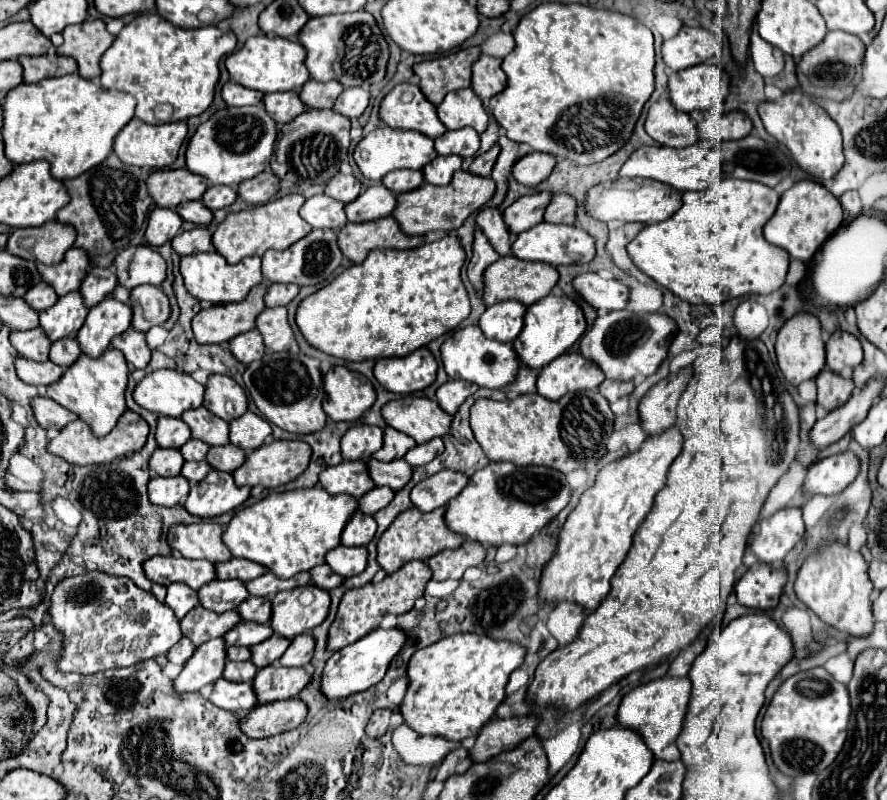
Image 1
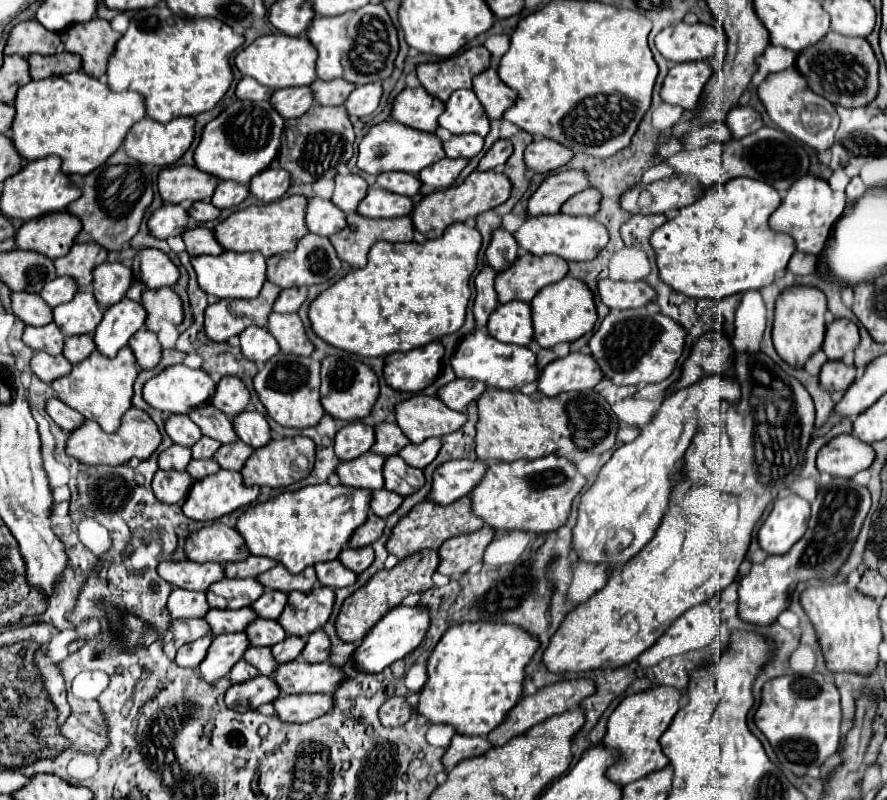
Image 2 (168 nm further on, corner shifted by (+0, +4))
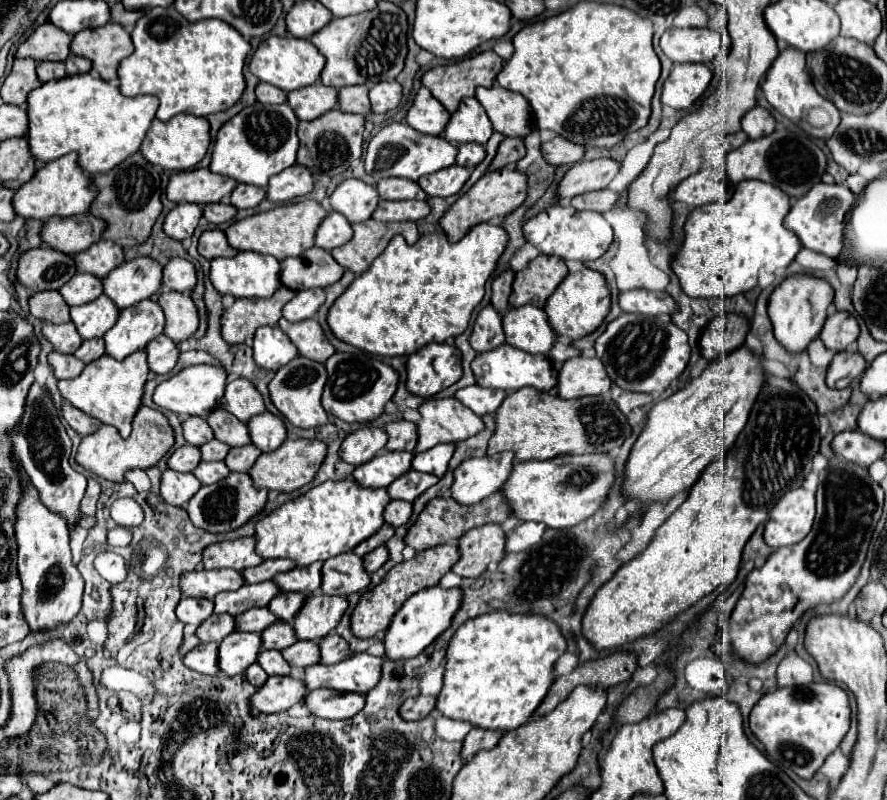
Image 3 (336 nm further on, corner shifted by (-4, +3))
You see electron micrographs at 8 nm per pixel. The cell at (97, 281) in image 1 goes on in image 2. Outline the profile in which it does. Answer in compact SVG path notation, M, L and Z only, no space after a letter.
M102 263L94 269L94 297L102 305L102 309L108 309L126 295L132 281L134 273L130 267L122 263Z

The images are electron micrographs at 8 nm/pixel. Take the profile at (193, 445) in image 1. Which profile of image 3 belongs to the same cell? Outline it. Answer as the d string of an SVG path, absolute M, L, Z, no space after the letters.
M210 440L206 444L200 446L200 452L202 452L202 460L224 460L226 454L228 454L230 446L228 444L222 444L220 440Z

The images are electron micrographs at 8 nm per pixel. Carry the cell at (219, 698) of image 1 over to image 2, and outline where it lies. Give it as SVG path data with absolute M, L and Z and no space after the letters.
M258 675L246 683L236 683L226 691L226 705L234 711L258 709L264 703L272 703L280 695L280 689L272 677Z

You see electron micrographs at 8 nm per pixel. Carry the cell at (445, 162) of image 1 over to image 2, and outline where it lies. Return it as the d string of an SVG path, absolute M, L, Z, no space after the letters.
M442 159L426 169L420 171L420 181L430 187L430 189L446 189L450 187L456 177L460 175L460 171L468 165L468 159Z

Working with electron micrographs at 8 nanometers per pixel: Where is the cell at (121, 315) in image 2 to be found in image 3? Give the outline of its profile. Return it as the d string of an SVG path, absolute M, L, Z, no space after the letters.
M142 300L130 308L120 310L118 322L106 332L106 354L124 360L136 350L160 336L164 330L164 312L152 300Z

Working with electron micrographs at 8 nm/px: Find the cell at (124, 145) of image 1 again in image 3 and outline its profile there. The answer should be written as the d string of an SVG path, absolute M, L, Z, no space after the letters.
M178 114L174 118L170 118L168 122L160 122L154 120L146 138L142 140L140 152L142 156L154 164L154 166L162 166L164 170L188 170L190 166L198 164L210 144L210 124L206 118L198 118L198 116L190 116L190 114Z

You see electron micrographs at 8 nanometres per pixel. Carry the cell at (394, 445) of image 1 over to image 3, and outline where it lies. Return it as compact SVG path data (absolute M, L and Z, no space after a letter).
M398 420L398 422L390 422L384 426L386 434L388 434L388 444L386 450L406 450L406 452L414 452L416 448L416 424L406 422L406 420Z

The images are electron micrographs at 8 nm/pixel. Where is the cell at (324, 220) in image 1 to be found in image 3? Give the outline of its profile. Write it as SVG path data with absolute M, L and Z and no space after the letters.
M330 210L316 230L316 246L326 248L326 250L342 246L350 238L352 238L350 222L342 218L342 214L338 214L336 210Z

